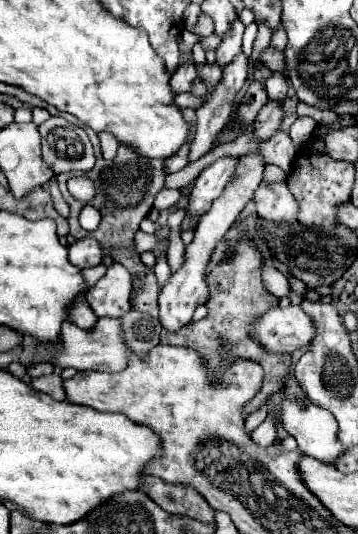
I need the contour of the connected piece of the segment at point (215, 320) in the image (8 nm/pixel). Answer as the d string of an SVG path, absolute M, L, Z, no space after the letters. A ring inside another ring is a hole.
M242 240L236 246L238 246L238 252L208 274L208 286L210 286L210 300L206 304L208 316L200 322L190 322L186 328L178 332L168 332L162 328L160 340L162 344L186 346L186 348L198 350L206 358L212 370L226 368L226 364L230 364L234 356L258 362L266 370L266 386L262 386L258 398L253 398L244 407L244 413L247 416L257 410L270 394L282 388L282 378L286 378L290 372L290 356L270 356L268 352L262 352L262 348L258 348L258 344L254 344L254 340L250 340L248 336L250 324L258 316L262 316L262 312L278 306L278 298L264 290L264 284L260 280L260 268L264 262L260 252L254 248L254 244L248 240Z

